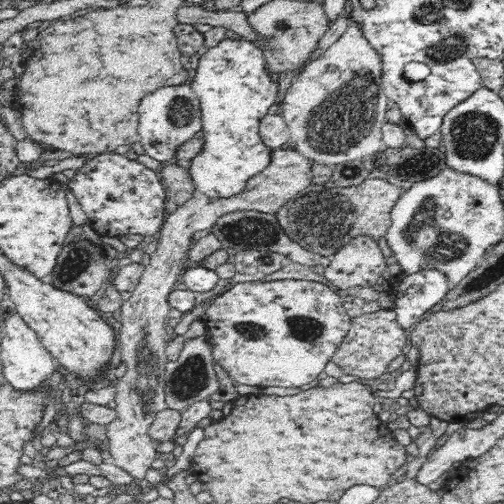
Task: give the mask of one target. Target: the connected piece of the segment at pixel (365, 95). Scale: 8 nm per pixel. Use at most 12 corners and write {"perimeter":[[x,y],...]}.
{"perimeter":[[349,22],[287,90],[289,146],[329,166],[384,149],[380,54]]}

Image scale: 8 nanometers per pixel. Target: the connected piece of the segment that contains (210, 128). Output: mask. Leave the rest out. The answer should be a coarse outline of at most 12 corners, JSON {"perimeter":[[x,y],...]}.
{"perimeter":[[226,37],[195,64],[205,143],[193,188],[241,193],[271,163],[259,124],[277,84]]}

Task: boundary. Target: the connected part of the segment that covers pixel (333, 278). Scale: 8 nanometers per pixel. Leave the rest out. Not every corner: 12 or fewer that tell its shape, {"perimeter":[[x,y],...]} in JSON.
{"perimeter":[[369,236],[330,256],[326,280],[345,293],[377,287],[388,261]]}

